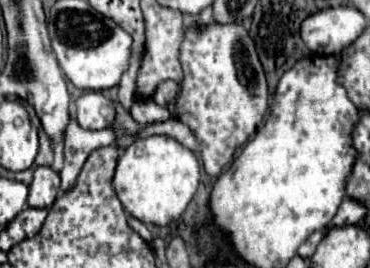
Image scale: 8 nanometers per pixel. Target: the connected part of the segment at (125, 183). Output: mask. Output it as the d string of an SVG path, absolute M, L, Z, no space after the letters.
M150 136L130 144L118 158L114 190L124 210L144 224L166 226L178 220L200 184L200 162L192 150L168 136Z

